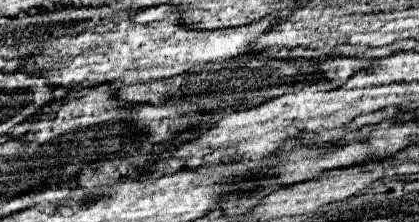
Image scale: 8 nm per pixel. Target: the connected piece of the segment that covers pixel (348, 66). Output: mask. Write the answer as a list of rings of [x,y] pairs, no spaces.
[[[339,56],[339,58],[333,58],[333,60],[327,60],[321,64],[321,72],[325,74],[327,80],[333,80],[335,86],[343,84],[351,74],[355,74],[357,70],[361,68],[369,68],[371,66],[371,60],[359,60],[359,58],[345,58],[345,56]]]

